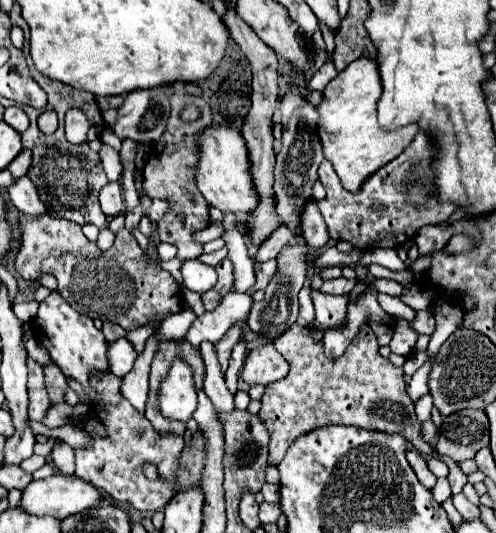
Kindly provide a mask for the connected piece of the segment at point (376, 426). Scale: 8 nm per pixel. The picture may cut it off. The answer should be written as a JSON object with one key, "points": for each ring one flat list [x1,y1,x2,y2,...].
{"points":[[301,323,281,333,275,339,275,347,287,359,289,373,285,379,269,383,261,397,263,407,259,415,271,433,269,463,277,465,297,435,325,423,399,433,421,455,431,455,433,447,423,439,421,421,415,415,415,405,403,383,403,369,379,355,377,337,371,327,365,325,339,359,327,359,323,341,313,339,313,327]]}

